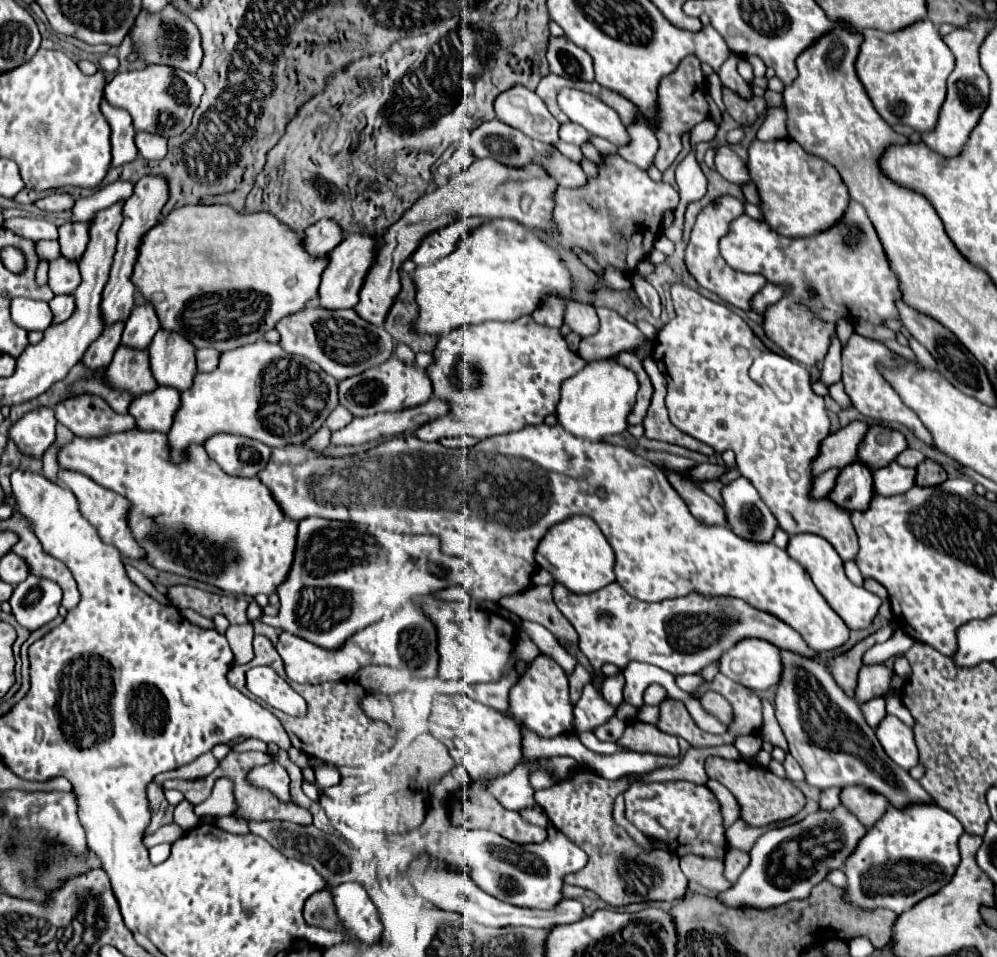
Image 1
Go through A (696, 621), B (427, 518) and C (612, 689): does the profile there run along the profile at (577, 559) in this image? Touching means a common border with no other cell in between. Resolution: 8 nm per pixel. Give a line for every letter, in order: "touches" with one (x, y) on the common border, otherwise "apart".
A: touches (585, 592)
B: touches (598, 528)
C: apart

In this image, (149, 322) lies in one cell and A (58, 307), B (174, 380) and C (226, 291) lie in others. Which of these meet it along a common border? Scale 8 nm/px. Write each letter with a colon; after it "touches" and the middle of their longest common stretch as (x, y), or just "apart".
A: apart
B: touches (152, 338)
C: touches (155, 313)

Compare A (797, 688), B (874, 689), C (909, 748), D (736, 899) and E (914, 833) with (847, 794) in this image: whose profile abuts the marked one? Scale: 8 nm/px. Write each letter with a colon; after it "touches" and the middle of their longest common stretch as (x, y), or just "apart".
A: touches (870, 790)
B: apart
C: apart
D: touches (854, 816)
E: touches (879, 818)

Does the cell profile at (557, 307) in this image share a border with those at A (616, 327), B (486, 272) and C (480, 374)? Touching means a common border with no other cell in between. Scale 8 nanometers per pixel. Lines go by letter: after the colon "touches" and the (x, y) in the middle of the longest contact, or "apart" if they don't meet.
A: apart
B: touches (547, 294)
C: touches (542, 324)

